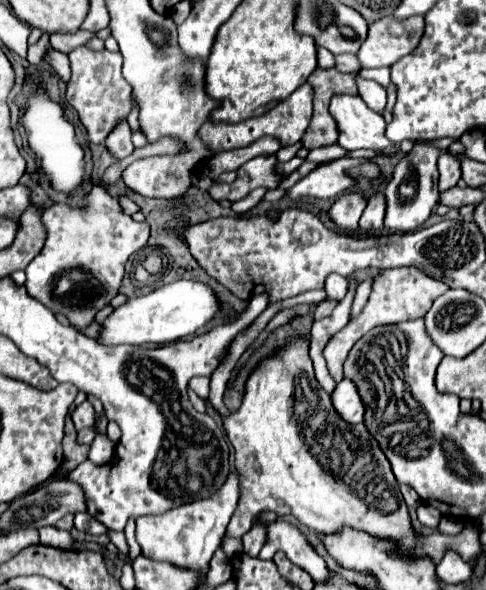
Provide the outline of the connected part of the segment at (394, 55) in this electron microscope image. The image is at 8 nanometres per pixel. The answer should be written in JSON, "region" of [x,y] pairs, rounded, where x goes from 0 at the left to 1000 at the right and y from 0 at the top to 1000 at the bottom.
{"region":[[[800,27],[759,41],[759,58],[735,88],[743,115],[805,112],[833,92],[850,88],[870,61],[870,44],[870,27],[846,27],[833,34]]]}

